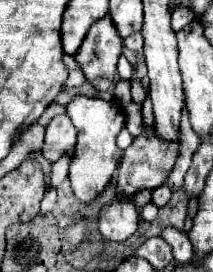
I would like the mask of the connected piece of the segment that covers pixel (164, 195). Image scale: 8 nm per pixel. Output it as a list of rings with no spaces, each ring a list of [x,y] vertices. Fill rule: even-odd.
[[[161,185],[159,189],[153,191],[153,199],[151,199],[151,201],[153,201],[157,207],[161,207],[161,205],[165,205],[169,199],[171,199],[171,189],[169,189],[167,185]]]

